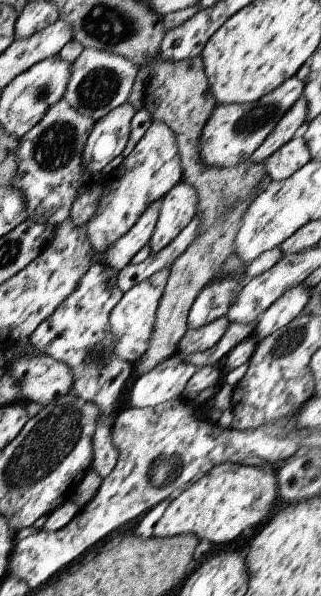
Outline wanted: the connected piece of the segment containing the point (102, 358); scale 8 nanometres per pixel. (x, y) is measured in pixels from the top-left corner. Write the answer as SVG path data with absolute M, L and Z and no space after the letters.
M93 263L79 282L78 288L29 336L30 343L37 352L50 355L71 368L74 375L72 388L79 393L78 396L98 405L100 415L93 434L91 470L95 470L102 478L113 471L118 460L110 415L115 414L119 393L123 391L123 387L128 387L135 375L133 364L114 352L116 341L108 338L111 310L124 294L118 286L118 272L103 263Z

